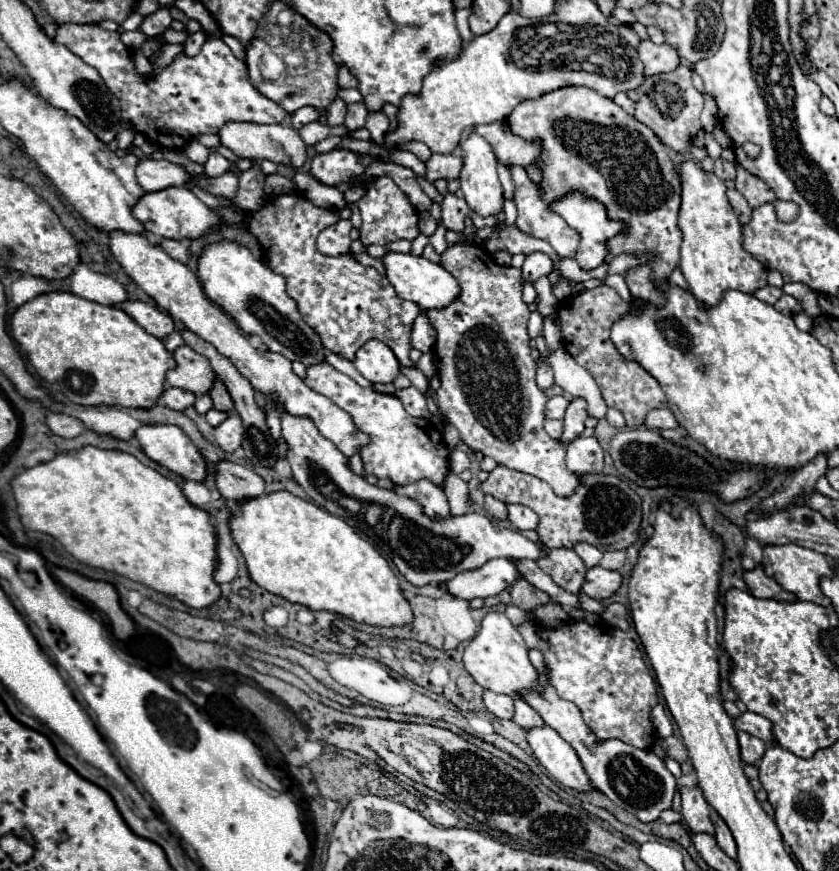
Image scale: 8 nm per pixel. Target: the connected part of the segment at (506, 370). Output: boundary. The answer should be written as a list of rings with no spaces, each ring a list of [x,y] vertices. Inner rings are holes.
[[[450,243],[440,255],[440,265],[460,285],[458,301],[452,301],[446,309],[426,311],[430,325],[436,329],[434,357],[438,359],[440,373],[436,403],[440,413],[458,429],[462,441],[472,451],[480,451],[510,469],[544,479],[562,497],[572,495],[580,481],[578,475],[566,469],[566,447],[544,431],[544,407],[548,397],[536,385],[536,365],[530,355],[530,337],[526,331],[530,309],[522,301],[524,281],[520,269],[498,265],[492,255],[476,243]]]

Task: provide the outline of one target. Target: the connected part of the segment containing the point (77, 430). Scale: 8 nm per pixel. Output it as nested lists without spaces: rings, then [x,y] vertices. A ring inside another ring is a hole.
[[[54,411],[48,413],[48,427],[52,429],[52,433],[66,437],[66,439],[80,435],[86,429],[86,425],[82,425],[82,421],[78,421],[76,417],[70,417],[64,413],[54,413]]]

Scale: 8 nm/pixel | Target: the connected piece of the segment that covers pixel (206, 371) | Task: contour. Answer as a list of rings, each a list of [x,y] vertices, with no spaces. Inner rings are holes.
[[[186,345],[172,351],[172,357],[176,361],[176,367],[166,373],[168,385],[192,391],[194,395],[208,393],[212,381],[216,379],[216,373],[212,371],[206,357],[194,353]]]

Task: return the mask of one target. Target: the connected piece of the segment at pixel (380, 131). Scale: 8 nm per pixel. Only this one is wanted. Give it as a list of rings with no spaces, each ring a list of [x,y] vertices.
[[[374,111],[374,113],[368,113],[368,121],[366,121],[366,129],[370,131],[370,135],[374,137],[374,141],[382,141],[384,137],[384,123],[378,121],[378,117],[382,117],[382,113]]]

